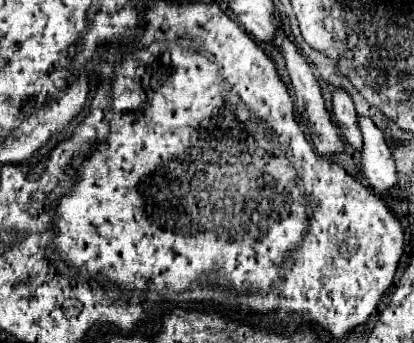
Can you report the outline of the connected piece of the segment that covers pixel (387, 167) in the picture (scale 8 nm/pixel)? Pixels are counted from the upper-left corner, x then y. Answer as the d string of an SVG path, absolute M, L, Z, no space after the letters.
M360 118L360 132L364 136L364 150L362 150L364 174L378 192L382 194L390 192L392 188L396 188L398 174L392 152L384 140L384 134L368 118Z

